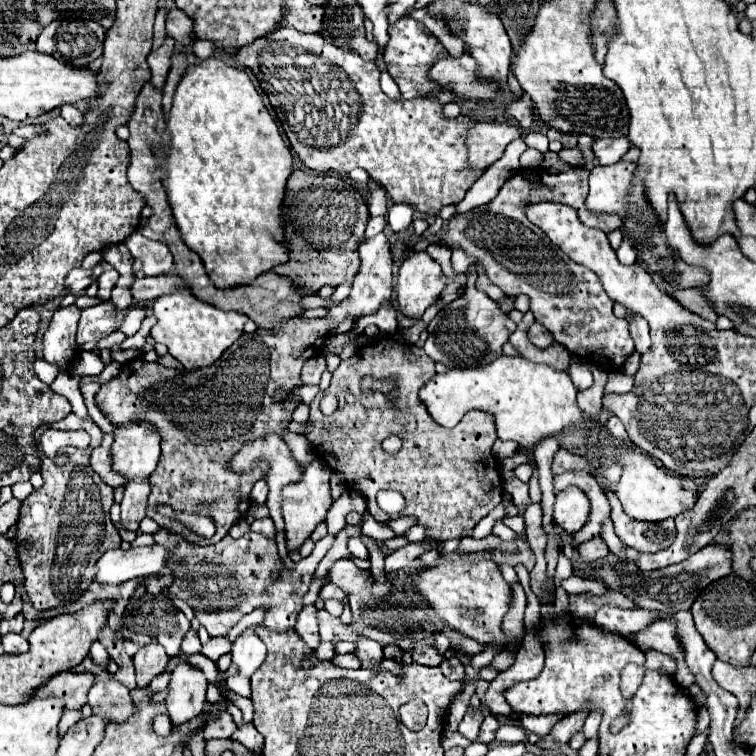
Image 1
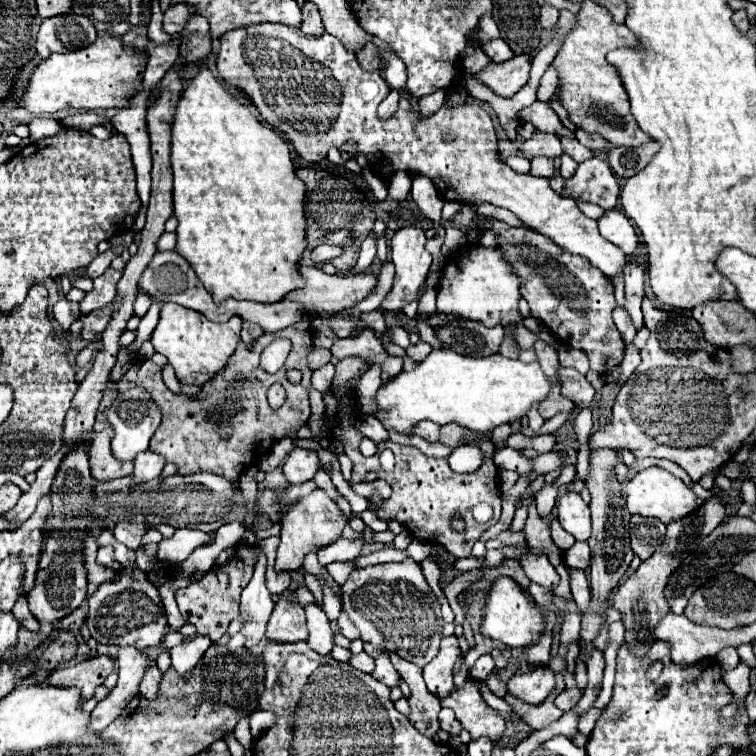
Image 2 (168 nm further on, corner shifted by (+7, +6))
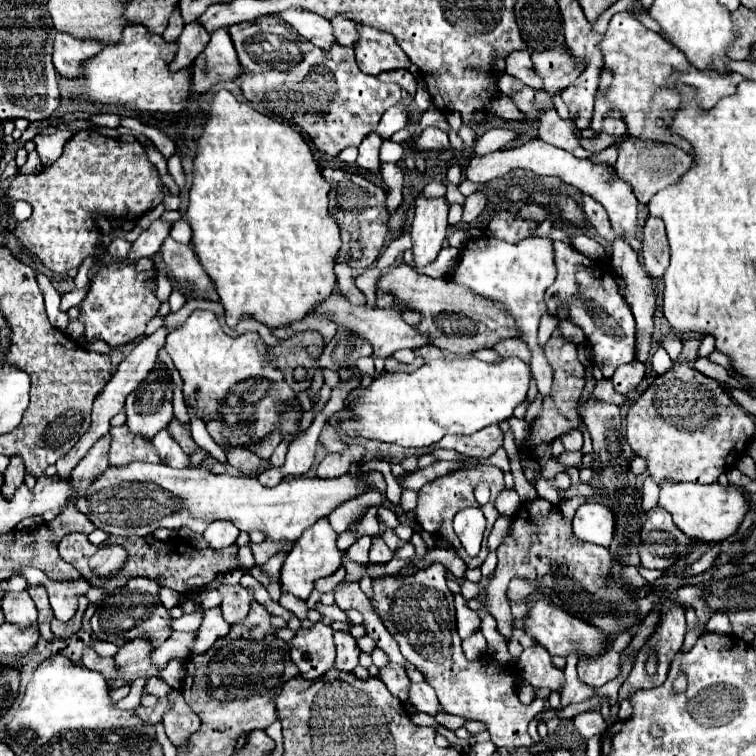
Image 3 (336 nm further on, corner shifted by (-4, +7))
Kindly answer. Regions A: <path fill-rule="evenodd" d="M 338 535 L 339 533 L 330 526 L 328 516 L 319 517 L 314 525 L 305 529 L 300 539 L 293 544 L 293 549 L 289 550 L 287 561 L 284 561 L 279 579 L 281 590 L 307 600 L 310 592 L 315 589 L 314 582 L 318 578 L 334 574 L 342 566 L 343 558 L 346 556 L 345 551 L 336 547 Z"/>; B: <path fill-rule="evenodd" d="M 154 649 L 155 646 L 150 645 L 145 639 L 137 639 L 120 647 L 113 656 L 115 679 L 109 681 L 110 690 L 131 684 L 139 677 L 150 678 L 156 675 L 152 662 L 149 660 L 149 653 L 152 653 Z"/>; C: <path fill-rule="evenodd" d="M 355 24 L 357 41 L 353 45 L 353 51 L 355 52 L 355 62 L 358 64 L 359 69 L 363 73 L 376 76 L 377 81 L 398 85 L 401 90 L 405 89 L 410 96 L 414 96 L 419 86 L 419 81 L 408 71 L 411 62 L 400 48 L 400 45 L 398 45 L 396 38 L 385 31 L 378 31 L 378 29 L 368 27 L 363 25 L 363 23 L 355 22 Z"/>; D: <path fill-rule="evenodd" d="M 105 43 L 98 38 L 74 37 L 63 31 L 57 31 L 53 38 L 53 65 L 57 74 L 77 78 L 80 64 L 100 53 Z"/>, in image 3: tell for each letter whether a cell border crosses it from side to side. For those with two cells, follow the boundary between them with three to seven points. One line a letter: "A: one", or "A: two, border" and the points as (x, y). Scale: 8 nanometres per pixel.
A: one
B: one
C: two, border (407, 69), (403, 67), (394, 68), (378, 72), (374, 75)
D: one

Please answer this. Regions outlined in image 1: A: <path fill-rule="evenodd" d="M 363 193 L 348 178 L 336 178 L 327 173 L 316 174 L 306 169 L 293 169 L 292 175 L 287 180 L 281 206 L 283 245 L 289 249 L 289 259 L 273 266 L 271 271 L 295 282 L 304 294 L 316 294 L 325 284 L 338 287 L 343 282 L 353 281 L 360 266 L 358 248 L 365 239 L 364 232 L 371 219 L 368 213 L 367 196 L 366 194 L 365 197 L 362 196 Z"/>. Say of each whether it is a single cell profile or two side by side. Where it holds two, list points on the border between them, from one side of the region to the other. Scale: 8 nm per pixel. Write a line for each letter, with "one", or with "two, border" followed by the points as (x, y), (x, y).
A: one

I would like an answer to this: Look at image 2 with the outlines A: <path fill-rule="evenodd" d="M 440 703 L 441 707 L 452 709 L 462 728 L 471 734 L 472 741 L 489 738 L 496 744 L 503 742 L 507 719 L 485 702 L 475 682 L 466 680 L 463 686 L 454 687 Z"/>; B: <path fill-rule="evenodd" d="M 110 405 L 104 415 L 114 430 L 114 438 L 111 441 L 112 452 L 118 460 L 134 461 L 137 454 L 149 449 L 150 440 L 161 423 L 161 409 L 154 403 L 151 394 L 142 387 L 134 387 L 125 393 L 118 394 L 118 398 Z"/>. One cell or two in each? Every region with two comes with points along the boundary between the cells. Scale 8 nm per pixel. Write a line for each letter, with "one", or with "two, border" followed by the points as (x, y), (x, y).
A: one
B: one

